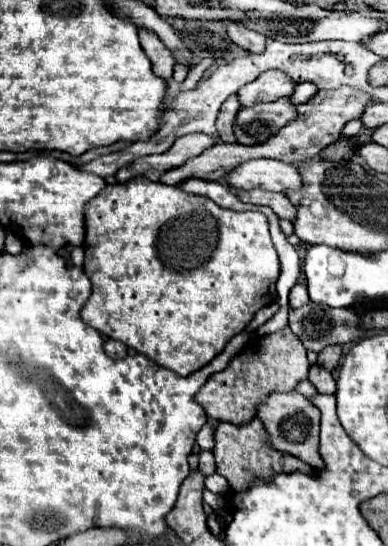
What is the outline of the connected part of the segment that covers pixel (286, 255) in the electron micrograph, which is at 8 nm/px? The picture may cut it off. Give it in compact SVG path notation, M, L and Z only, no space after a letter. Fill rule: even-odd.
M259 206L257 210L269 218L271 238L273 238L273 244L275 244L275 250L277 250L279 262L281 262L281 274L277 280L277 296L279 296L279 308L281 308L281 300L287 300L289 290L299 282L301 260L299 260L297 250L287 242L287 236L279 228L279 216L267 206Z

